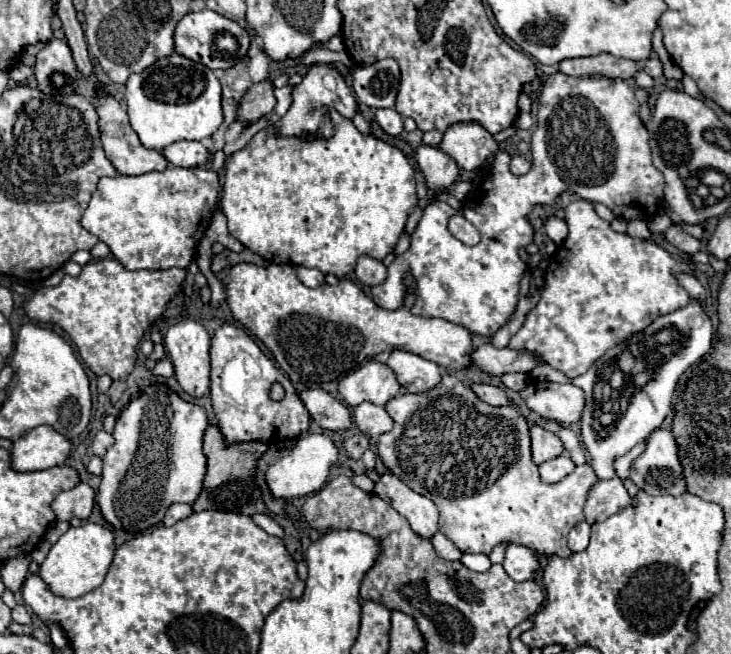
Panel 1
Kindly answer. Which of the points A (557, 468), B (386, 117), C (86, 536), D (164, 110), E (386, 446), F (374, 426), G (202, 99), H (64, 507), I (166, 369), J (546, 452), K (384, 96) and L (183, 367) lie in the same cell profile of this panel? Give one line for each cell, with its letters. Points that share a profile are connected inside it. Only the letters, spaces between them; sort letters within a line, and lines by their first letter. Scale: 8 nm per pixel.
A
B
C
D G
E
F
H
I
J
K
L

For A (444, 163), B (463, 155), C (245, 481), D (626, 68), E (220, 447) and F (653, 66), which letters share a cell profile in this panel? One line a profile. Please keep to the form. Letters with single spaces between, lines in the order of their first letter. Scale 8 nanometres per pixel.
A
B
C E
D
F

